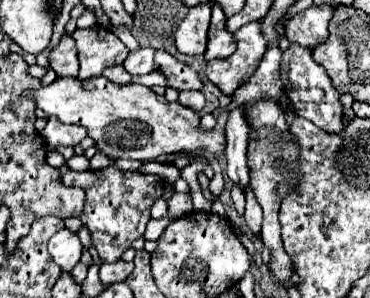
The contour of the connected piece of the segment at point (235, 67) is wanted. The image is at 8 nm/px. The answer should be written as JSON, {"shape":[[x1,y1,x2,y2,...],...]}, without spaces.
{"shape":[[247,24,233,34,235,38,235,54,227,60,211,60,207,62,207,80,213,82,223,94,229,98,235,94,239,86,243,86,251,74,257,70,263,54,267,52,267,44,263,44,263,36,259,36,259,24]]}

